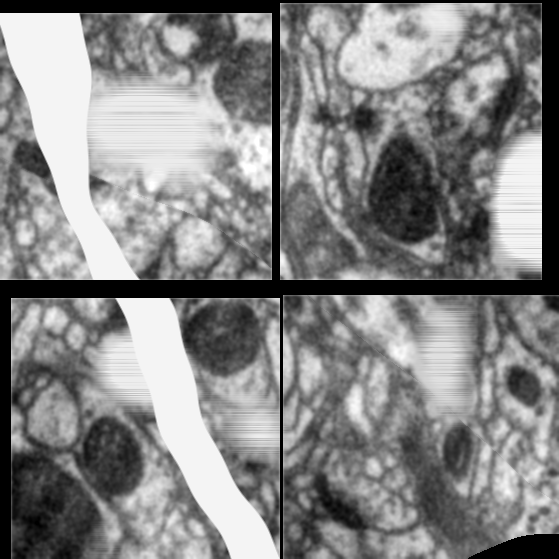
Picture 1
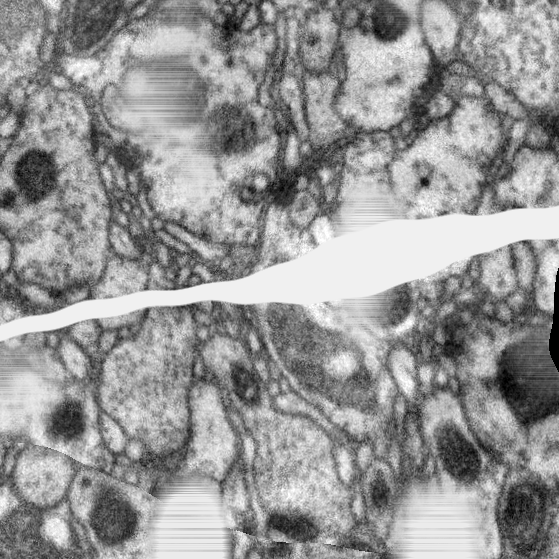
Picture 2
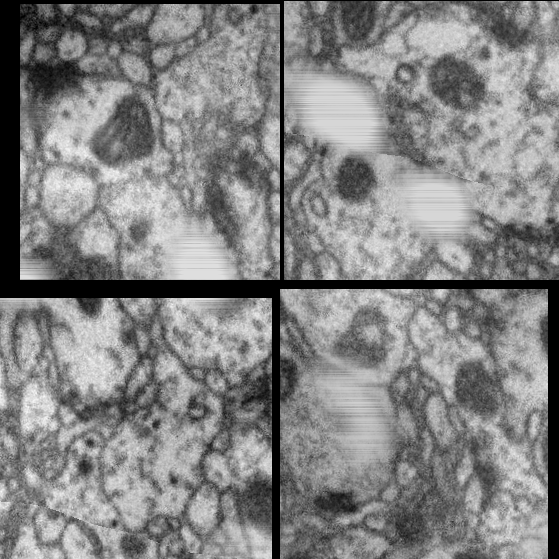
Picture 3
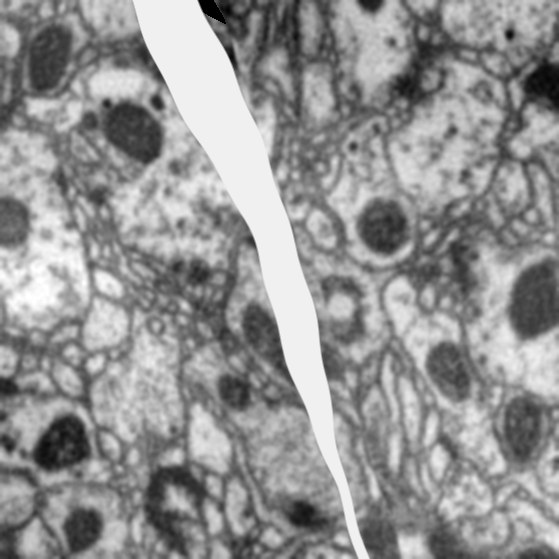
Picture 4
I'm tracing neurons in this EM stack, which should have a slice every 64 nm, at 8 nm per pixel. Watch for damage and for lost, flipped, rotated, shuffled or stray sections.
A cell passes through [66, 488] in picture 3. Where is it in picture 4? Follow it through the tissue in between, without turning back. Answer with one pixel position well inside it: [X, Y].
[377, 224]

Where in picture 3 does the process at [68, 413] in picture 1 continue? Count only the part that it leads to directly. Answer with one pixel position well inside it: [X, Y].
[67, 195]

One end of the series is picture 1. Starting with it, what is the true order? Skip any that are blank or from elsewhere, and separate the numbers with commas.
1, 2, 4, 3

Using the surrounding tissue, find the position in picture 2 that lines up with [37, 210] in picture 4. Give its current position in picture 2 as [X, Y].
[66, 161]

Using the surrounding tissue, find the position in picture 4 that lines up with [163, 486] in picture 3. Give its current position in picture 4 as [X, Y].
[461, 168]

